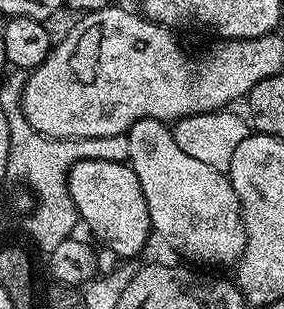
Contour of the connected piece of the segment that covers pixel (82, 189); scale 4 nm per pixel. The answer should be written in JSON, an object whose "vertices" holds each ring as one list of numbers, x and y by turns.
{"vertices":[[84,158,76,162,68,173,70,200,74,200,74,208,80,213,80,222,88,225,88,230,108,250,113,250,120,258,132,258,144,250,148,237,153,237,150,212,147,210,146,196,138,176,128,162,115,162,105,158]]}

